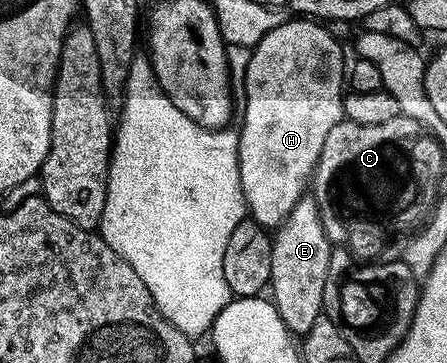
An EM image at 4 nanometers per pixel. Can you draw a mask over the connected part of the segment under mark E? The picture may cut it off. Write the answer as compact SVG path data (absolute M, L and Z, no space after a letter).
M314 198L299 199L297 205L293 205L287 220L280 223L274 232L271 244L269 295L281 321L285 321L292 336L307 335L309 329L313 329L315 322L324 314L322 290L325 289L326 275L330 271L332 250L331 238L325 233Z

